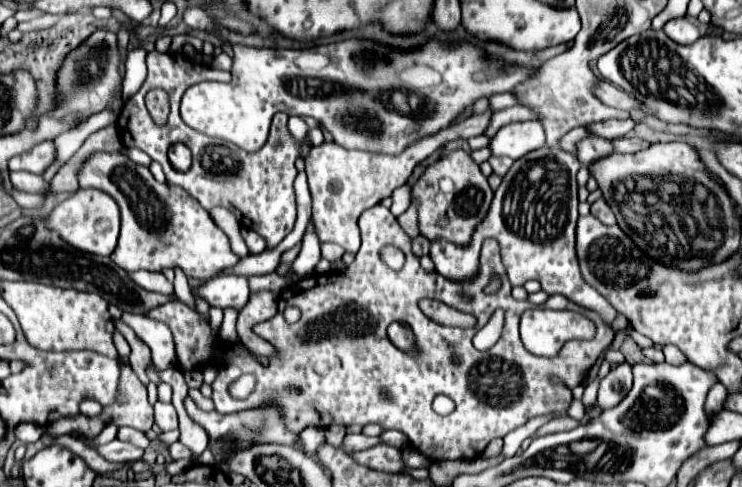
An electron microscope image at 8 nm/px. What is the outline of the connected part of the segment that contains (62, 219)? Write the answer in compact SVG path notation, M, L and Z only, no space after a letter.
M79 189L69 199L61 201L49 213L49 217L45 217L45 227L55 231L65 243L79 251L93 255L111 255L119 237L119 209L107 193L101 193L97 189Z

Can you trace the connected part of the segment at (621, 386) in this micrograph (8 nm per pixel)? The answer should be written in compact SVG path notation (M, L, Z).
M621 363L619 367L611 369L599 385L599 407L601 409L611 409L615 407L631 389L633 385L633 375L631 375L631 365Z

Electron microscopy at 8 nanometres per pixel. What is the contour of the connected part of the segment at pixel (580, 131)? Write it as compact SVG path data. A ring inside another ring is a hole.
M577 127L577 129L571 129L569 133L565 133L563 137L561 137L561 141L559 141L559 147L563 149L563 151L569 151L569 153L573 153L573 145L581 139L581 137L588 137L590 133L585 133L585 129L583 127Z

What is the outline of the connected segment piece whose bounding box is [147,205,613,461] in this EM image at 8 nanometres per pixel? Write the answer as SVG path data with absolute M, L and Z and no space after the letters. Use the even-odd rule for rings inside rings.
M375 205L375 207L367 209L359 219L359 227L361 227L363 243L361 243L361 249L357 251L353 263L345 269L345 273L327 271L327 273L317 273L317 275L299 279L297 283L293 283L281 291L279 313L253 327L253 331L261 339L269 341L277 349L277 353L269 357L267 367L255 355L227 355L227 343L221 341L219 331L211 329L207 315L193 311L183 301L169 301L169 303L159 305L147 313L147 317L169 325L171 333L173 333L173 343L175 343L177 369L181 373L187 373L191 369L201 371L207 365L217 367L217 377L213 381L213 403L219 413L239 413L239 411L249 411L249 409L277 407L281 417L285 419L285 427L291 433L301 433L307 427L327 429L331 425L347 427L347 425L377 423L383 429L397 429L397 431L405 433L409 443L421 455L425 455L429 461L475 459L485 451L485 447L489 445L491 439L505 437L509 431L525 425L529 419L533 419L537 415L547 415L547 413L559 413L561 417L565 415L565 409L573 401L573 397L571 397L573 387L583 383L585 375L589 373L589 369L593 367L597 357L603 351L607 351L613 341L613 327L605 325L605 321L601 319L599 313L585 309L585 307L582 308L561 295L551 295L549 301L545 303L545 308L577 311L587 315L589 319L595 319L597 333L591 341L567 341L555 357L531 355L521 343L519 319L525 309L533 307L533 303L513 299L511 283L509 283L505 267L501 263L499 243L495 239L483 241L481 257L479 257L479 273L471 281L453 281L453 279L441 277L437 271L425 271L419 265L419 257L411 251L411 237L401 229L397 219L383 205ZM383 245L395 245L405 253L407 261L401 271L391 271L385 263L381 263L379 251ZM491 273L497 273L503 283L503 287L495 295L487 295L483 291L491 279ZM421 299L437 299L453 309L471 313L477 317L477 327L467 331L461 327L439 325L439 323L431 321L427 315L423 315L423 311L419 309ZM285 305L297 305L301 309L301 319L297 323L287 323L283 319ZM495 309L505 311L503 335L491 349L477 351L473 347L471 339L489 321L489 317ZM393 321L407 323L413 329L417 353L405 353L389 341L387 327ZM243 373L253 373L257 377L257 387L245 401L233 399L227 393L229 383L235 381L237 377L241 377ZM551 377L565 377L565 383L553 383ZM381 389L387 389L391 393L391 399L385 399L381 395ZM439 393L443 393L455 401L455 411L447 417L441 417L431 409L431 403L433 403L435 395L439 395Z

